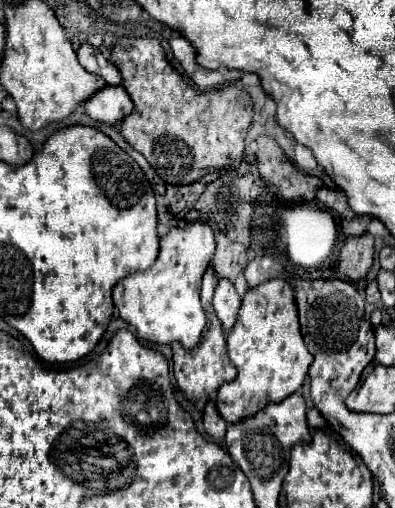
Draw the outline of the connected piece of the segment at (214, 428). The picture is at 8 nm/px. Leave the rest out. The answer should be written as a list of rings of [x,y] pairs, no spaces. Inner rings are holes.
[[[212,400],[204,408],[202,422],[204,422],[204,430],[208,432],[208,436],[212,436],[216,440],[224,438],[224,434],[226,434],[226,422],[220,418],[220,414],[216,410],[216,404]]]

